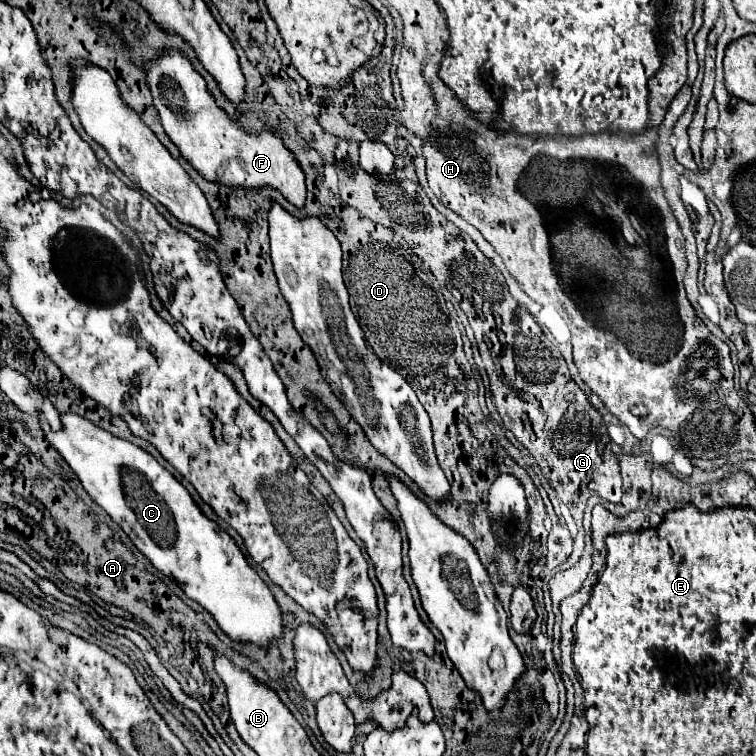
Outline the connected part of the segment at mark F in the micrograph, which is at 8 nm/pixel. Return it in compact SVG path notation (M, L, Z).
M169 52L151 64L145 64L145 76L153 94L153 104L159 112L165 134L179 148L181 156L205 178L219 182L231 190L261 190L275 188L293 206L305 204L305 174L297 160L283 146L273 130L265 128L261 134L249 134L235 120L231 120L207 92L205 80L193 70L191 62L179 54Z

